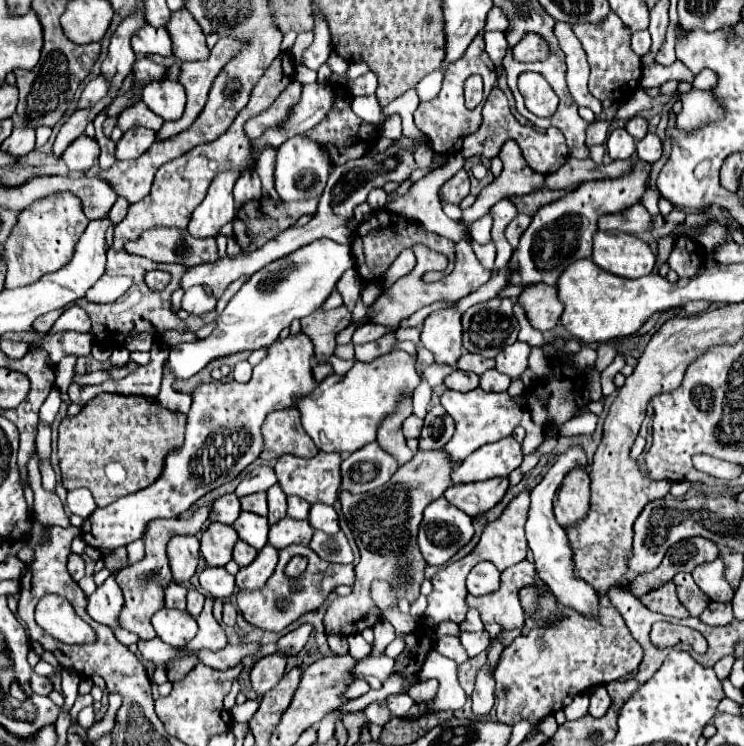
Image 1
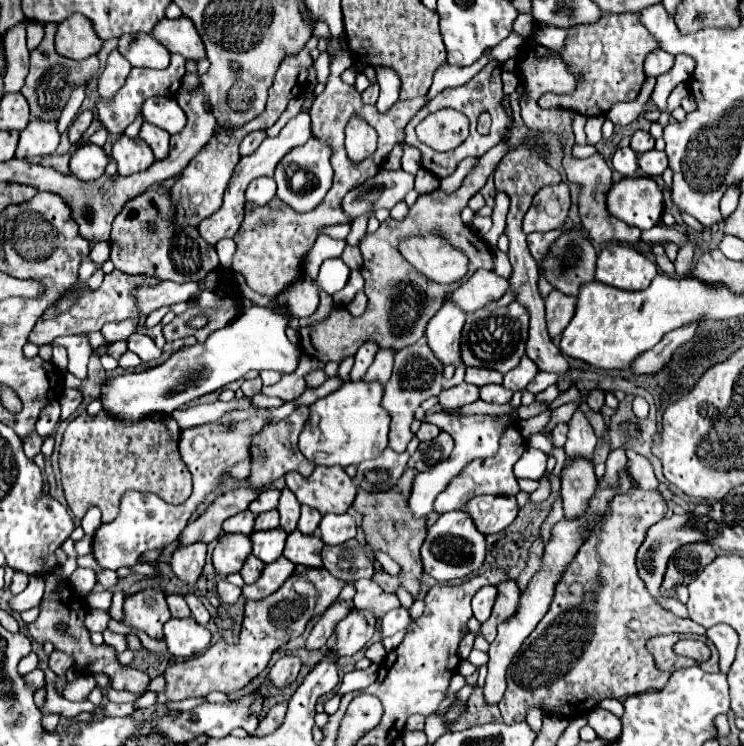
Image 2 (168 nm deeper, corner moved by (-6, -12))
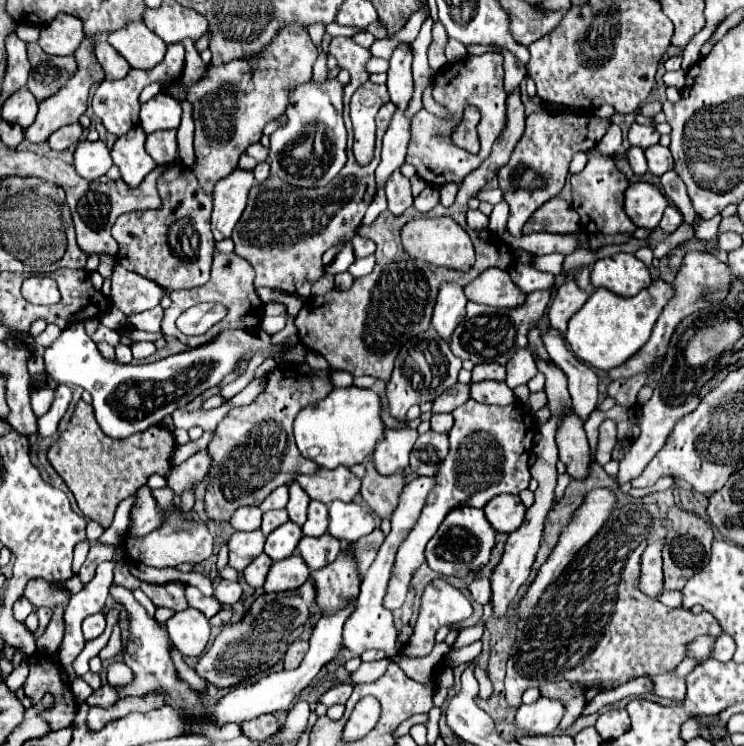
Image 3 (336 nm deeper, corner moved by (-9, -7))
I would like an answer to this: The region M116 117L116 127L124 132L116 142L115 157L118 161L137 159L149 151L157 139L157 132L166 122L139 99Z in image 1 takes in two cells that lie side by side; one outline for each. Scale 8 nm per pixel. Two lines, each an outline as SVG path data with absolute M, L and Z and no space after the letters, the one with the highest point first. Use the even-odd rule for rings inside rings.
M139 99L129 107L124 108L116 117L116 127L123 132L127 132L127 130L133 127L147 127L158 132L163 127L163 123L166 122Z
M133 127L123 133L123 137L116 142L115 157L118 161L127 161L139 158L149 151L157 139L157 132L152 128Z

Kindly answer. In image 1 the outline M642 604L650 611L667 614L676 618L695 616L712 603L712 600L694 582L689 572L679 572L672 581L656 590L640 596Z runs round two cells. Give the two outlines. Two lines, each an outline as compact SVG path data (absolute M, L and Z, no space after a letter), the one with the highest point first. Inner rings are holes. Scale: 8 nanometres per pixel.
M679 572L672 581L677 586L677 598L685 606L690 616L698 618L712 603L712 600L694 582L689 572Z
M673 581L667 582L640 596L642 604L650 611L667 614L676 618L689 617L689 612L677 598L677 586Z

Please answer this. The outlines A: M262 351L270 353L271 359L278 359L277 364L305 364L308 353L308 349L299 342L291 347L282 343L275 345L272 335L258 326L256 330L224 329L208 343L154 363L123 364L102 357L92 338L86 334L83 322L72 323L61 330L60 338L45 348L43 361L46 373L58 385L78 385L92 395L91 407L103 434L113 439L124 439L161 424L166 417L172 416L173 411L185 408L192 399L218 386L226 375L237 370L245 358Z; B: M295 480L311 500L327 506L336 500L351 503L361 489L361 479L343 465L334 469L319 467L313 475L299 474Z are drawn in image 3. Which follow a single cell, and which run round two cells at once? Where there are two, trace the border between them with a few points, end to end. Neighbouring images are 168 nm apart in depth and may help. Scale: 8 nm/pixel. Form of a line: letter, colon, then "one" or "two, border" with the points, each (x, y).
A: one
B: one

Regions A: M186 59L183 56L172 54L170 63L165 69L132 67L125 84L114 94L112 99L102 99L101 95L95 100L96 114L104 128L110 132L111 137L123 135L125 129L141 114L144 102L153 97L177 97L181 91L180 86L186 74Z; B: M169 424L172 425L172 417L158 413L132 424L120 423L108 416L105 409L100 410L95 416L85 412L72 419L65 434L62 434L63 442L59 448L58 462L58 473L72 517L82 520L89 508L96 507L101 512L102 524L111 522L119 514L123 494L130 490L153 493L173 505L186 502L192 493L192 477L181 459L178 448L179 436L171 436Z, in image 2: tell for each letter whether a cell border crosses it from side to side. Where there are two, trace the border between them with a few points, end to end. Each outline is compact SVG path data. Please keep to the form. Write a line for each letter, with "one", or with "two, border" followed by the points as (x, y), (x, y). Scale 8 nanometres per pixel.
A: one
B: one

